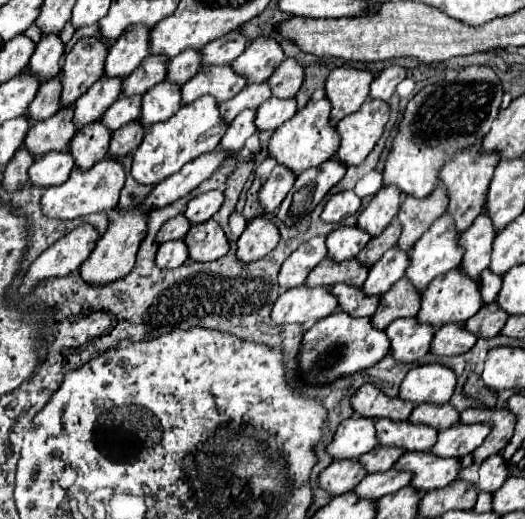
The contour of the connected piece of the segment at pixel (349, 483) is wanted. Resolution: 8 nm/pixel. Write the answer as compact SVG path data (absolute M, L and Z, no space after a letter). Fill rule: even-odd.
M334 460L318 478L318 484L330 496L340 496L350 492L366 472L360 468L356 460Z

